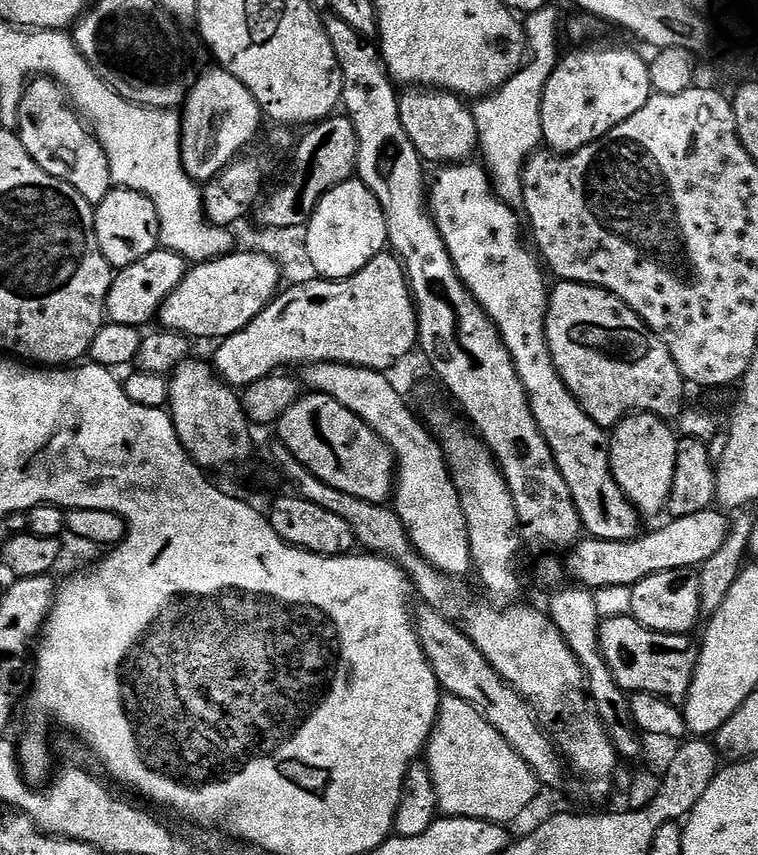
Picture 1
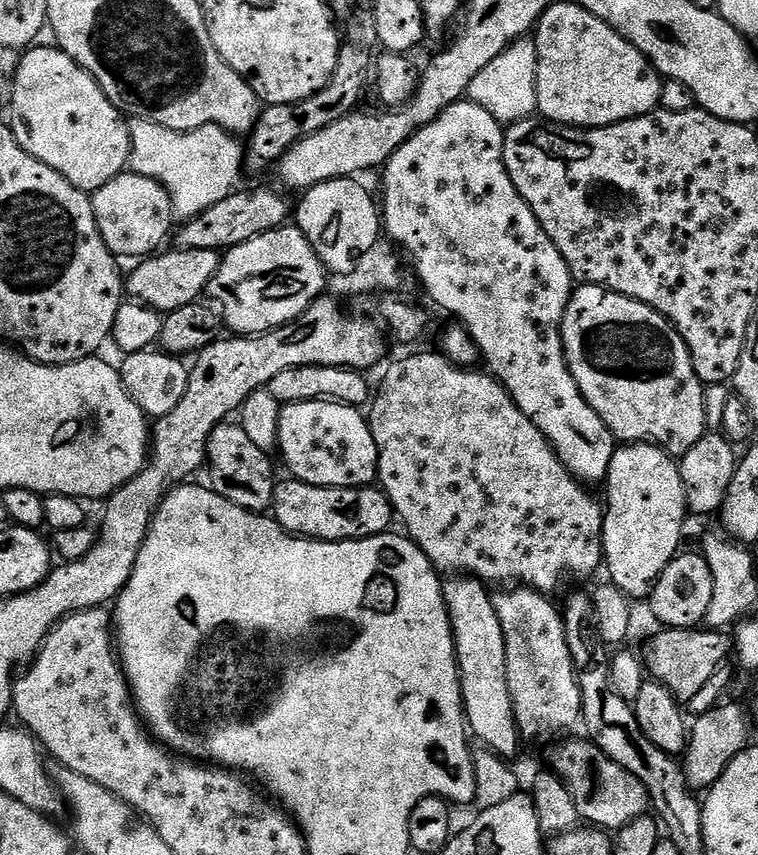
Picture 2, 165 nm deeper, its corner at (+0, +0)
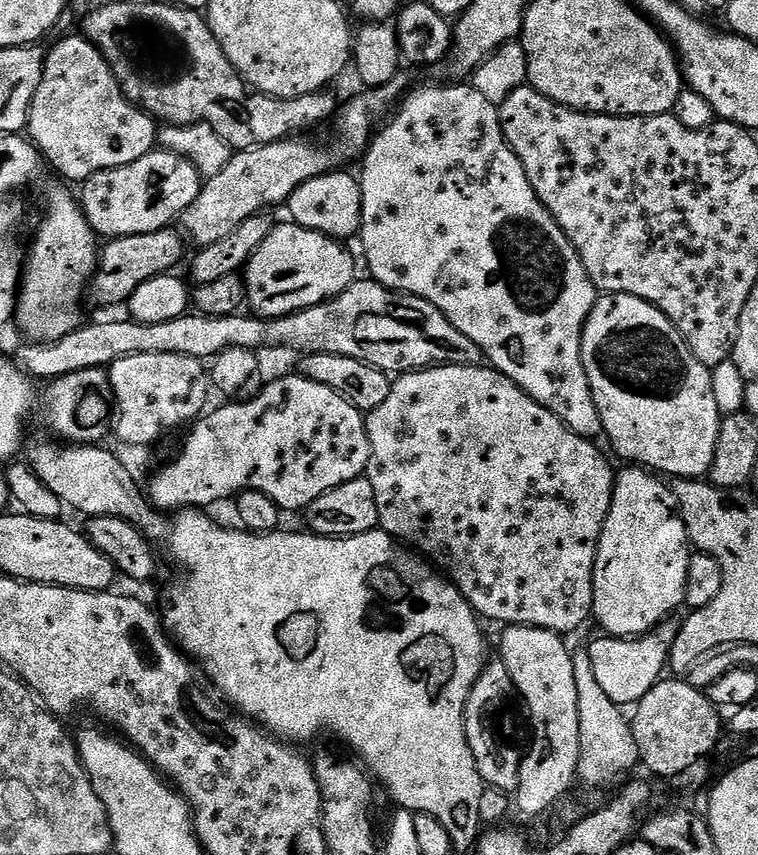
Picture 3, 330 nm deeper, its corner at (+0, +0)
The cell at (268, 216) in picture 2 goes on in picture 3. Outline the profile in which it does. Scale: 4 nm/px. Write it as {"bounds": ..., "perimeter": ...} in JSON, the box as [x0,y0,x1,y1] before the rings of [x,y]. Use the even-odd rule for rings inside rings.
{"bounds":[90,226,186,305],"perimeter":[[[172,226],[154,234],[109,239],[100,249],[96,274],[90,285],[91,299],[93,296],[100,304],[123,305],[130,298],[130,294],[134,294],[134,290],[142,286],[142,282],[150,282],[150,278],[176,270],[184,260],[184,244],[186,245],[185,237]]]}

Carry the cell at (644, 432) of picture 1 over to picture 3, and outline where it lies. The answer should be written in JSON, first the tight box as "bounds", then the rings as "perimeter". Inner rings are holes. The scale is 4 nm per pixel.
{"bounds":[592,466,690,637],"perimeter":[[[624,466],[624,469],[616,472],[616,485],[596,547],[592,575],[592,616],[605,628],[603,631],[609,637],[643,637],[668,617],[675,617],[680,612],[679,608],[685,607],[690,541],[671,487],[663,482],[665,483],[659,475],[640,466]]]}

